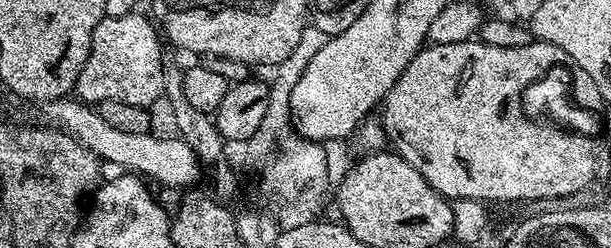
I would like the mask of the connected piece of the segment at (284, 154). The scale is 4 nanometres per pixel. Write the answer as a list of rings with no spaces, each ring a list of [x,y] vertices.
[[[308,25],[304,31],[301,32],[300,40],[296,45],[292,54],[288,55],[287,59],[282,60],[277,66],[275,66],[274,73],[276,73],[276,77],[274,81],[272,80],[270,85],[270,93],[269,93],[269,101],[267,112],[264,115],[263,122],[260,123],[259,130],[252,135],[252,139],[246,142],[246,149],[248,149],[248,153],[252,160],[258,161],[262,164],[262,187],[266,194],[272,195],[276,197],[276,219],[279,223],[278,227],[281,230],[290,229],[294,227],[301,227],[302,225],[308,224],[308,222],[312,222],[317,220],[323,213],[321,213],[324,203],[326,201],[326,197],[328,195],[328,191],[332,189],[332,181],[330,185],[330,169],[328,167],[328,155],[325,151],[327,149],[321,142],[310,141],[306,137],[303,137],[297,130],[294,130],[293,124],[293,113],[291,111],[291,91],[294,87],[296,87],[296,83],[300,81],[301,75],[303,75],[304,71],[307,69],[307,63],[310,61],[311,57],[316,55],[320,47],[324,45],[324,43],[328,40],[326,33],[320,31],[319,28],[314,27],[313,25]]]

